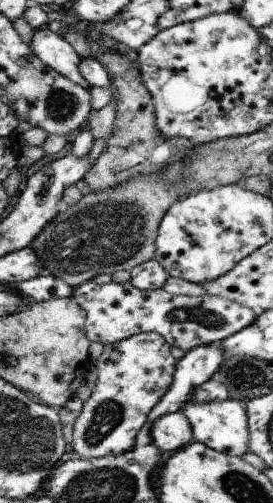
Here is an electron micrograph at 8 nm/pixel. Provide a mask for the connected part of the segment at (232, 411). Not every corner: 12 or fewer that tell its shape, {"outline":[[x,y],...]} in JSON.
{"outline":[[234,399],[181,407],[193,440],[243,457],[249,428]]}

